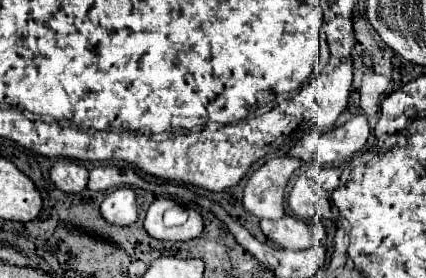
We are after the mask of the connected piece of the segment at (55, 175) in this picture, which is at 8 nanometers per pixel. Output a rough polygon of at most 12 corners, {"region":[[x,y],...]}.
{"region":[[57,162],[51,182],[67,194],[85,190],[83,164]]}

